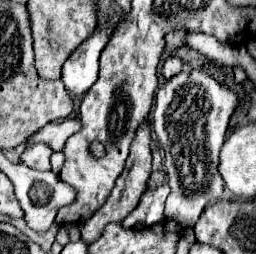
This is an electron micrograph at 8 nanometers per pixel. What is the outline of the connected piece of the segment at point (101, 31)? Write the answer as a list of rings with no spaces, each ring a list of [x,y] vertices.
[[[111,18],[101,20],[95,32],[69,56],[63,66],[63,84],[71,94],[85,94],[99,78],[99,54],[115,32]]]

